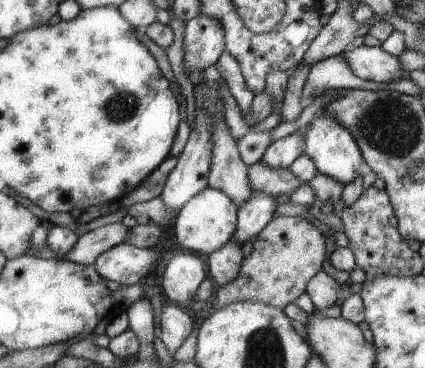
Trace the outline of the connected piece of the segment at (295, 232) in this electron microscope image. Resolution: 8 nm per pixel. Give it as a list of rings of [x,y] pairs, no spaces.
[[[274,216],[252,240],[252,251],[242,260],[237,276],[228,283],[218,286],[216,304],[209,310],[208,315],[216,308],[239,301],[253,301],[273,308],[284,309],[290,302],[306,292],[305,288],[310,278],[322,270],[325,255],[324,239],[324,236],[306,220]]]

